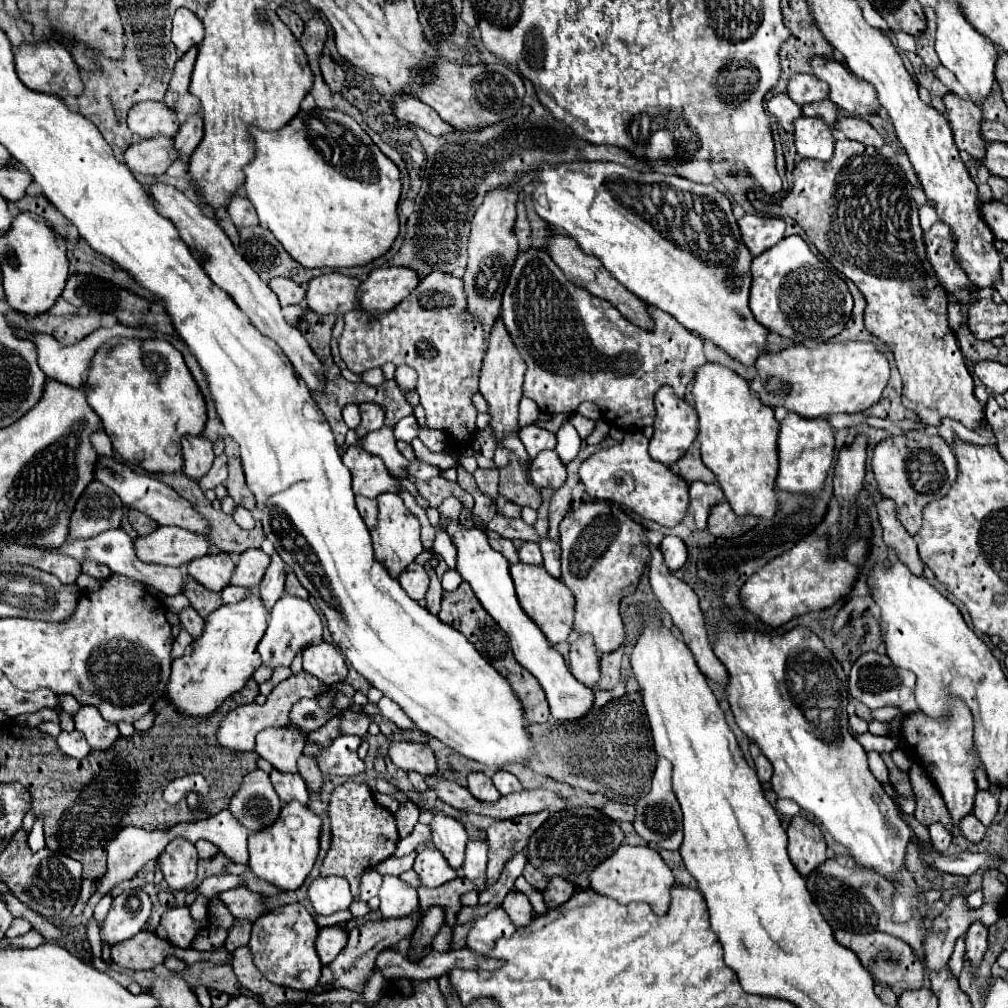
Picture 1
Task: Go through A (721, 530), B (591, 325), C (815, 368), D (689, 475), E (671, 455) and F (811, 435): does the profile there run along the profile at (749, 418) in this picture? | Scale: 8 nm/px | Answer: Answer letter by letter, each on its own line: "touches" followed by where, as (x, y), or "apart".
A: touches (737, 513)
B: touches (695, 370)
C: touches (758, 396)
D: touches (703, 461)
E: touches (696, 420)
F: touches (776, 459)

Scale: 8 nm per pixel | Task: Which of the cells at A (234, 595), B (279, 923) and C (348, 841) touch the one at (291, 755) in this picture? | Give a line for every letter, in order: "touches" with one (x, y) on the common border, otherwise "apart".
A: apart
B: apart
C: apart

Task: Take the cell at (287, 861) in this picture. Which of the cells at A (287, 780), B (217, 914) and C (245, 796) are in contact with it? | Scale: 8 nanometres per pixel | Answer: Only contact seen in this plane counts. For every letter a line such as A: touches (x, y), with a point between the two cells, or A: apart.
A: touches (297, 801)
B: apart
C: touches (270, 825)

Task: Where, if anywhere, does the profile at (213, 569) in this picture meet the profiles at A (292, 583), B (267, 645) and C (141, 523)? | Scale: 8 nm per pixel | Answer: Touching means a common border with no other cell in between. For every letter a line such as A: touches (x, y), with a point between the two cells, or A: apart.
A: apart
B: apart
C: apart

